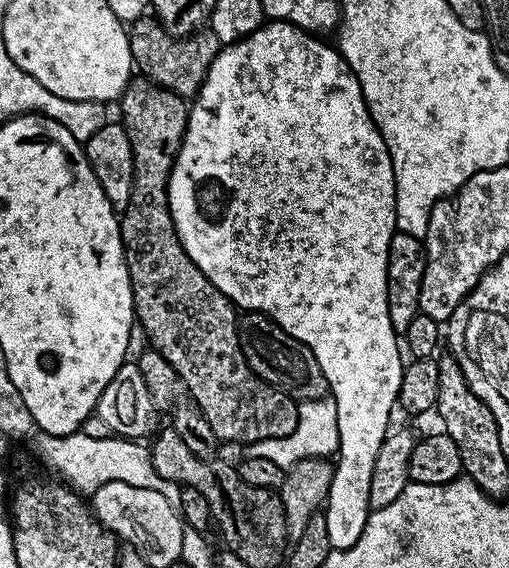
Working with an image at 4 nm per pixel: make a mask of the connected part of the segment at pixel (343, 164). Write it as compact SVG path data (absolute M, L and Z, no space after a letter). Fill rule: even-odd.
M272 19L247 37L225 44L221 48L200 85L200 92L194 101L196 106L193 104L188 114L188 130L184 133L184 142L180 144L176 162L168 176L168 210L186 255L190 255L192 262L203 273L207 273L210 283L214 283L214 287L229 299L252 297L257 289L257 303L268 309L273 308L271 320L278 323L279 328L283 329L289 338L297 337L301 341L297 342L307 352L313 353L318 367L322 367L322 375L328 380L328 392L337 403L337 427L340 436L338 456L334 461L332 482L323 514L333 550L343 551L354 547L354 543L362 539L362 531L368 522L369 513L372 512L370 475L374 473L374 459L378 455L378 447L382 447L390 432L388 420L392 417L392 408L395 410L398 405L406 361L405 358L400 358L402 345L401 342L400 345L396 342L398 334L393 329L388 314L388 248L392 242L392 234L397 232L396 172L392 170L392 156L388 153L388 146L384 144L384 134L377 129L372 114L368 112L368 103L364 99L364 92L360 89L356 74L349 69L347 61L333 46L332 50L316 37L319 36L301 29L299 25ZM204 177L209 177L214 184L221 185L228 196L228 202L220 213L220 221L208 221L205 225L204 209L200 206L200 184ZM240 240L248 241L252 248L252 257L256 260L253 265L239 265L236 262L232 252L239 247ZM288 268L296 269L296 285L288 285Z

